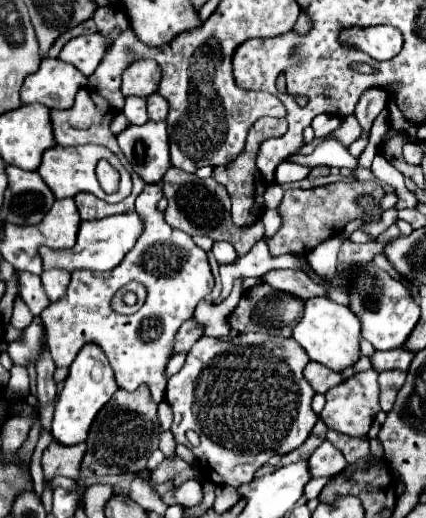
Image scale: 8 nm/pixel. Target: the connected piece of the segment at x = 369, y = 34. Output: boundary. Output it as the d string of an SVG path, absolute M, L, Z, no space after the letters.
M377 25L377 27L349 27L341 29L339 43L343 47L353 47L377 61L393 59L403 45L403 37L397 29L389 25Z

